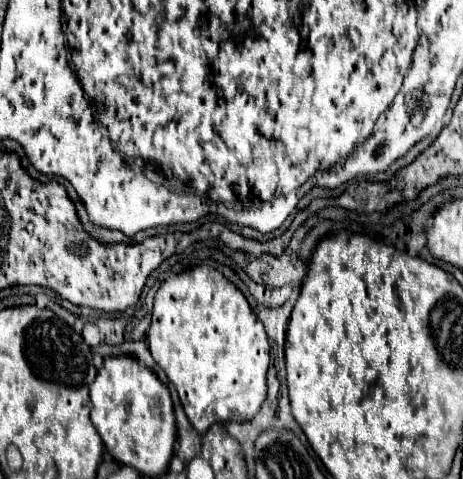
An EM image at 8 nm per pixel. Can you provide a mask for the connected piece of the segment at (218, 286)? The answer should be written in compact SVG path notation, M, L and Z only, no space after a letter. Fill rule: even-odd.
M196 266L170 276L154 296L152 324L148 332L152 358L178 390L184 412L200 434L206 434L216 422L250 420L260 410L266 398L266 372L270 366L268 338L244 294L218 270Z

